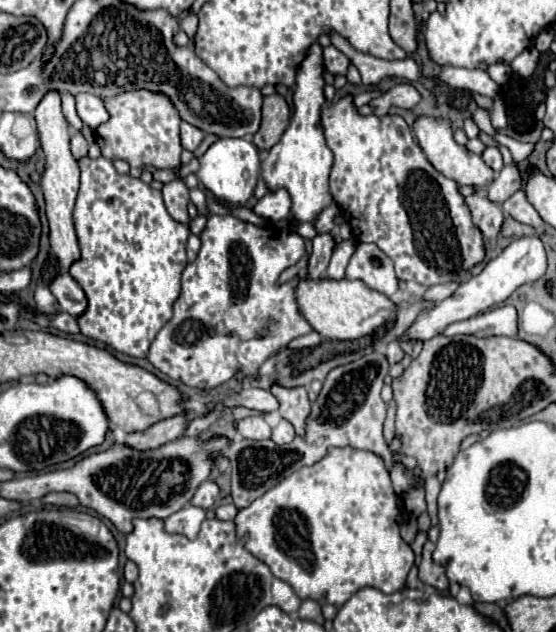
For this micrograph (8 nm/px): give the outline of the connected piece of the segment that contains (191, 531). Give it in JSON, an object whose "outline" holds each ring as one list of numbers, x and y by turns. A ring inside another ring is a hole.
{"outline":[[183,507,181,511,169,515,169,519,165,519,165,531,167,533,181,533,189,539,193,539,199,533,199,527,205,519,205,511,201,507]]}

